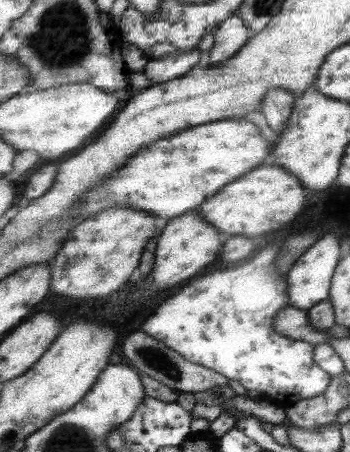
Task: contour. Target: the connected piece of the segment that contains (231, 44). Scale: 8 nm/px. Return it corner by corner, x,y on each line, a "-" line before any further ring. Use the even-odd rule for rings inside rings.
231,16
219,24
214,33
215,43
210,51
209,66
219,65
231,59
243,45
249,42
251,32
239,16

